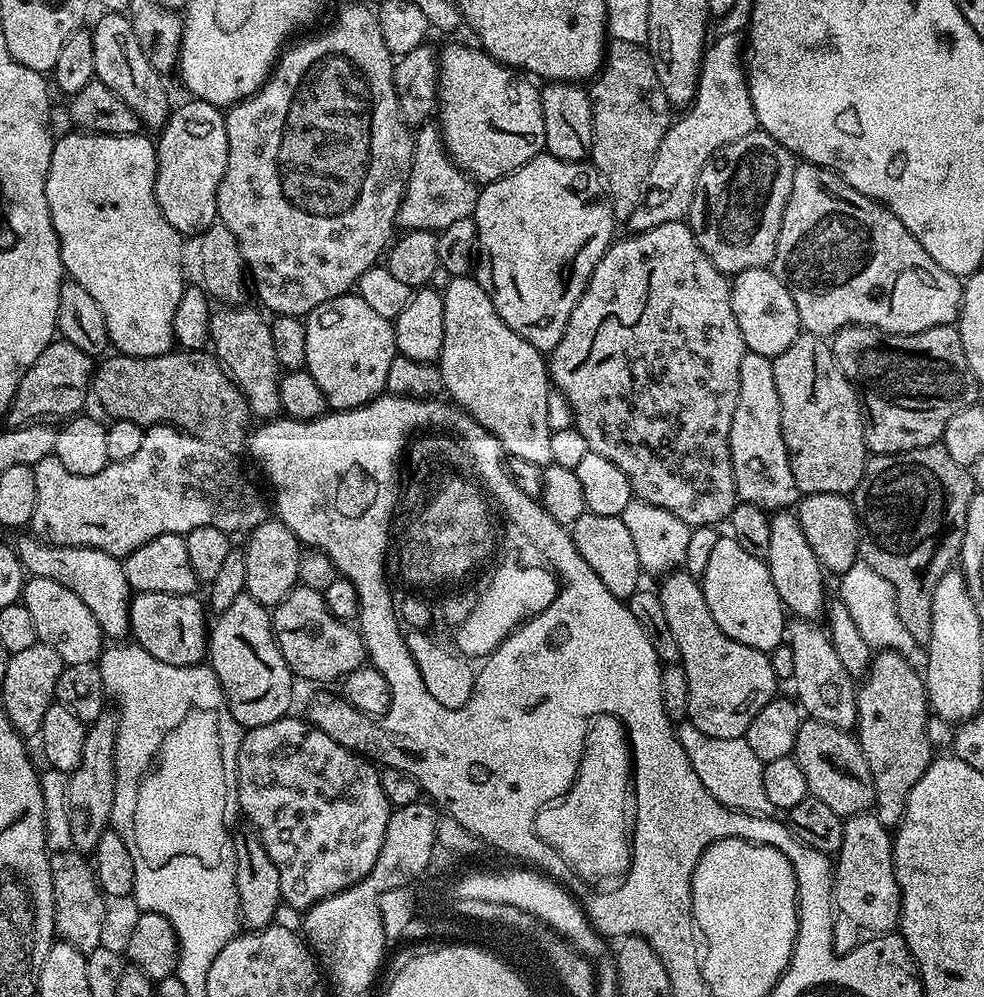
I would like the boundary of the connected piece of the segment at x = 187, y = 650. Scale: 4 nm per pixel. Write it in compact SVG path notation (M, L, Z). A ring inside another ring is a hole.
M138 592L132 597L130 606L130 636L136 645L146 654L154 654L158 662L166 662L170 666L186 666L193 668L208 655L208 637L210 635L210 620L204 617L206 604L199 595L193 594L154 594L153 592Z

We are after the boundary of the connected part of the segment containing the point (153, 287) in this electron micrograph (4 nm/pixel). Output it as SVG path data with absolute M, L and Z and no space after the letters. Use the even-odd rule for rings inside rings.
M71 130L64 137L57 139L52 145L52 157L50 158L50 170L46 174L46 202L50 206L50 218L54 222L54 230L56 237L60 243L60 257L64 263L65 273L71 279L76 280L82 285L87 292L94 297L94 302L98 302L98 306L102 306L102 314L106 318L106 330L108 331L108 339L113 345L116 344L121 353L125 356L161 356L164 352L173 351L174 348L174 310L178 310L178 298L182 298L186 287L184 281L184 268L180 265L180 251L183 250L185 241L182 239L180 232L174 230L174 226L170 226L170 222L166 222L166 214L162 214L162 210L158 206L158 198L156 197L156 145L150 139L147 140L147 135L137 134L135 136L105 136L99 132L89 132L87 130Z

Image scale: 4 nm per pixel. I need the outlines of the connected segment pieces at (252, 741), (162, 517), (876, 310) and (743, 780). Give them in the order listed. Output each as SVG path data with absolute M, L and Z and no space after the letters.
M289 714L283 716L280 720L270 722L266 726L249 728L240 737L240 749L236 759L236 783L234 785L234 800L244 811L244 816L249 825L256 829L256 832L262 838L262 846L266 846L266 854L270 854L270 862L278 866L278 882L280 883L280 898L285 905L292 908L307 910L315 906L320 900L327 896L338 894L355 883L366 878L370 870L378 859L379 851L382 849L383 839L386 838L386 828L388 817L393 812L393 807L388 803L386 794L382 790L380 781L380 772L377 765L369 759L356 752L347 749L330 738L330 736L318 729L315 725L309 723L307 719L295 720L295 715Z
M154 424L145 431L142 438L142 446L132 457L126 458L126 462L121 464L108 463L98 474L90 474L89 476L70 474L70 470L66 470L66 466L62 466L62 462L58 462L55 455L48 456L34 466L34 478L38 482L38 502L34 506L34 514L32 515L30 525L31 531L39 539L50 544L69 544L70 546L82 546L83 548L97 548L111 556L123 558L129 556L134 550L138 550L138 546L146 546L146 542L158 538L162 534L170 534L171 532L187 534L190 530L198 530L198 526L214 526L218 530L229 534L235 534L239 528L244 528L243 530L257 528L261 522L269 519L270 504L269 501L267 504L260 497L259 490L240 473L240 468L236 465L234 453L235 451L218 446L214 442L202 442L188 432L182 432L179 428L173 428L170 424Z
M797 163L794 170L794 182L790 186L790 198L786 202L786 210L782 214L778 246L770 267L772 273L790 290L790 294L794 298L794 306L798 306L801 329L805 333L821 338L831 338L835 332L851 324L869 324L872 328L881 328L884 332L893 332L894 334L918 334L922 330L930 330L934 326L956 324L960 314L961 277L942 270L942 266L938 266L938 262L934 262L934 258L930 258L930 254L926 254L926 250L922 250L918 238L914 238L914 234L910 234L910 230L906 230L906 226L902 226L902 222L892 211L877 200L872 200L866 194L854 190L854 186L850 186L837 172L831 172L830 169L817 164Z
M684 722L676 728L676 737L682 742L682 750L686 750L686 756L694 762L696 762L696 758L694 758L696 752L708 752L708 750L718 752L716 758L712 758L714 768L728 768L724 772L724 776L720 776L720 772L718 772L718 778L726 780L726 784L716 786L718 790L714 794L714 798L718 798L718 802L722 802L722 806L738 810L741 814L749 812L755 816L777 818L778 809L774 806L774 802L770 802L770 797L767 796L765 788L762 787L765 763L758 758L758 754L754 754L754 750L750 750L744 736L738 738L710 738L710 734L702 734L702 730L698 730L698 726L694 726L691 722Z

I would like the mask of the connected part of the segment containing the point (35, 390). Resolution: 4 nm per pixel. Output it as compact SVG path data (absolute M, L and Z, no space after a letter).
M63 338L53 340L51 344L46 346L46 350L42 350L42 354L38 354L34 366L30 366L30 370L26 370L26 374L22 374L22 382L18 382L18 390L12 399L12 407L8 409L7 423L12 426L19 426L52 418L48 416L71 418L77 415L83 409L80 407L84 404L84 395L86 397L89 395L93 371L93 357L86 355L82 350L78 350L78 346L74 346L69 340Z

